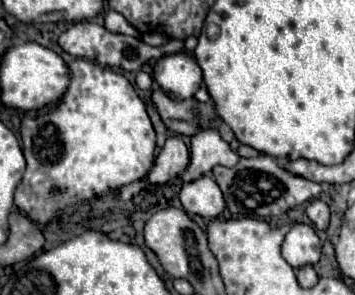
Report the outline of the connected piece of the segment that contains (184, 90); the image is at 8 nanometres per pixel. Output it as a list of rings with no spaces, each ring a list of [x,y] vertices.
[[[185,52],[161,56],[159,62],[155,64],[153,76],[165,94],[169,94],[171,98],[181,98],[181,100],[191,98],[203,82],[201,68]]]

